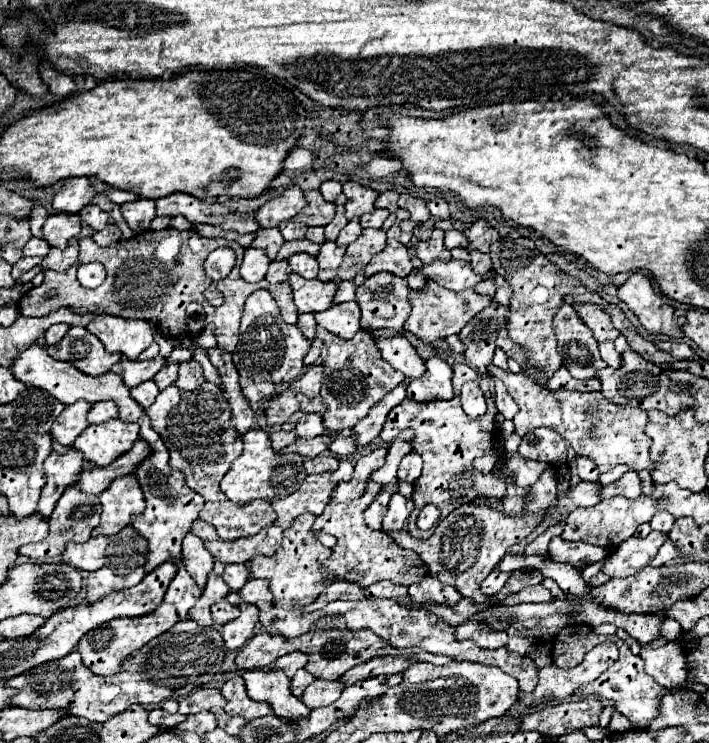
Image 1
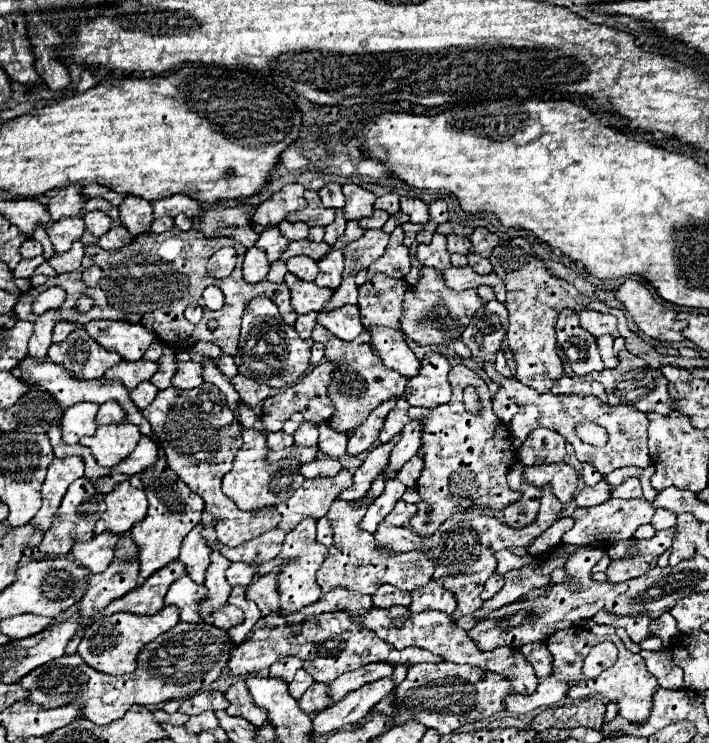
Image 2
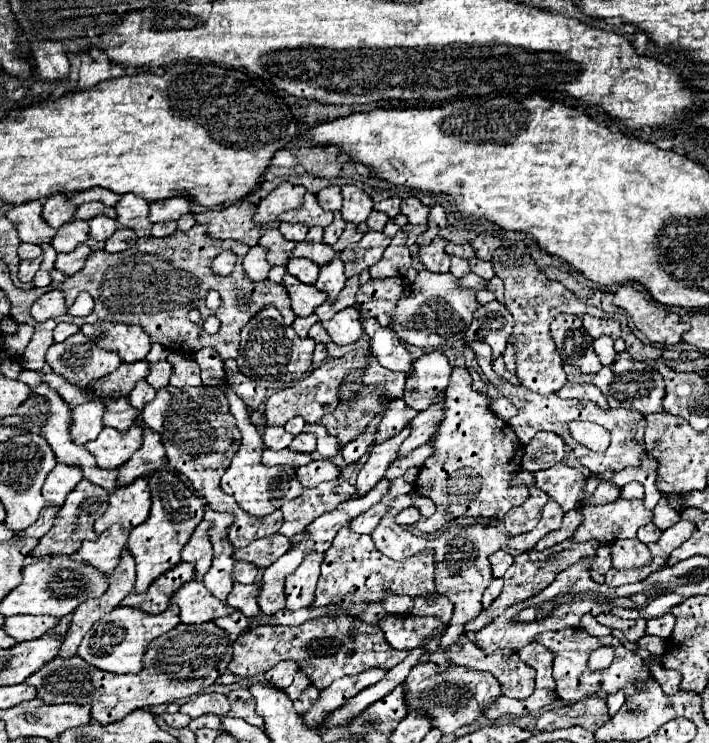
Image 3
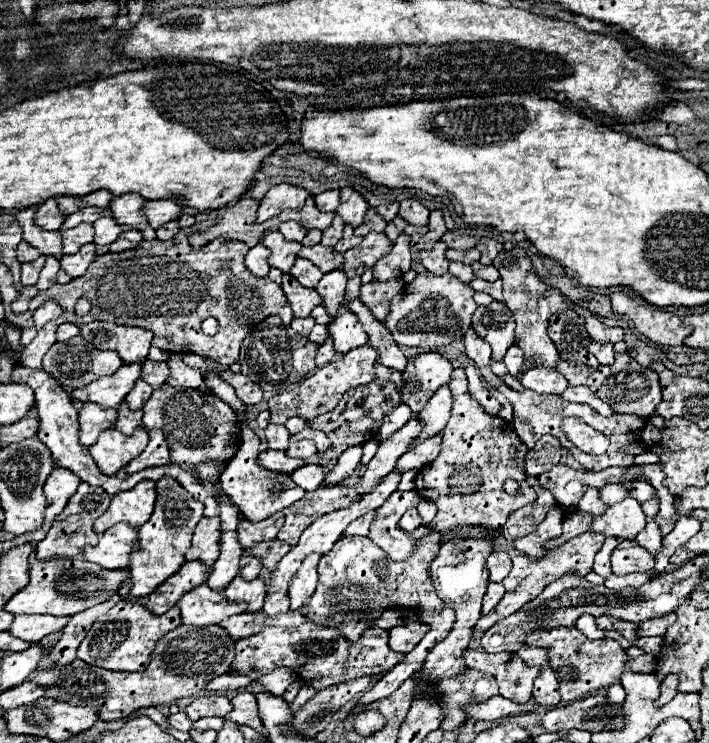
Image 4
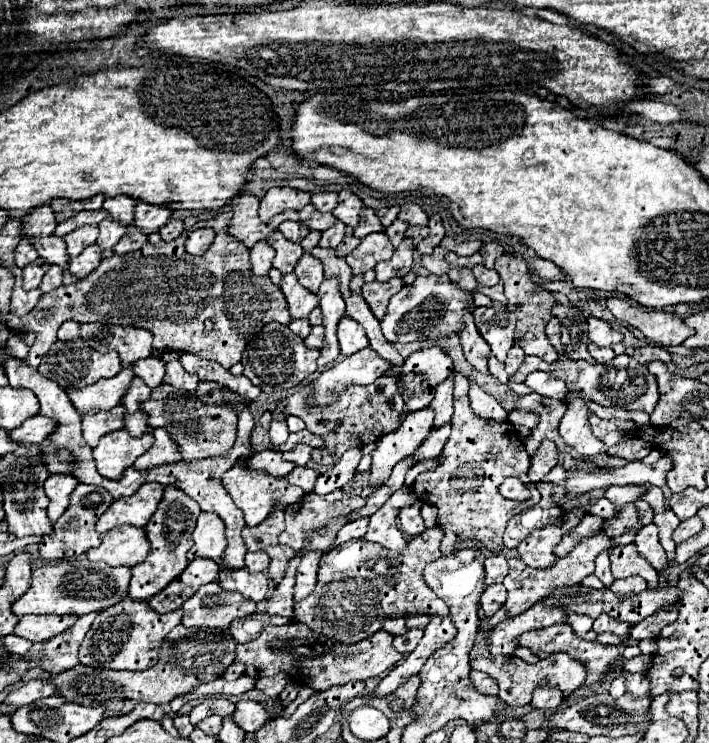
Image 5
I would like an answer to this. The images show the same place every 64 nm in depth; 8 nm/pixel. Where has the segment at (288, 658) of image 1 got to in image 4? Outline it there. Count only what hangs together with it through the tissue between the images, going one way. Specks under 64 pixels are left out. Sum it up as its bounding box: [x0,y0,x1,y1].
[258,667,297,696]

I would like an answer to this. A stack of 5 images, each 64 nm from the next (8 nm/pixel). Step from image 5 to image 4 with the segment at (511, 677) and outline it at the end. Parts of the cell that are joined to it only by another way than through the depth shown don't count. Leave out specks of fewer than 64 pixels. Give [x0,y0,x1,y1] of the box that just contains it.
[462,648,538,704]

